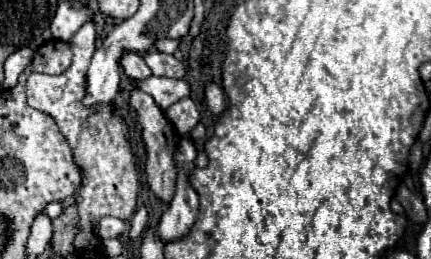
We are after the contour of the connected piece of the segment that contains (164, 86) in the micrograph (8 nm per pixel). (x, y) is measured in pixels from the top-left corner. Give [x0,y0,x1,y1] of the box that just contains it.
[136,76,190,110]

